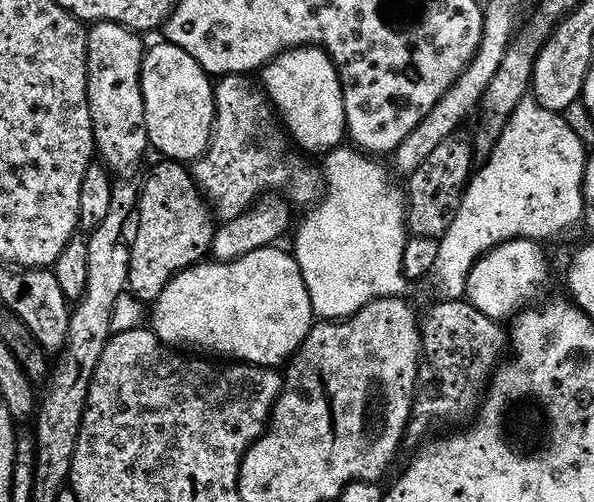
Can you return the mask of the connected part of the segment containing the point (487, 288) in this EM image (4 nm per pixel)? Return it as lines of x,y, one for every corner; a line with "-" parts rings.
514,236
487,249
470,269
466,291
480,304
499,312
508,312
506,310
538,297
541,286
550,278
550,258
538,242
541,241
530,236

